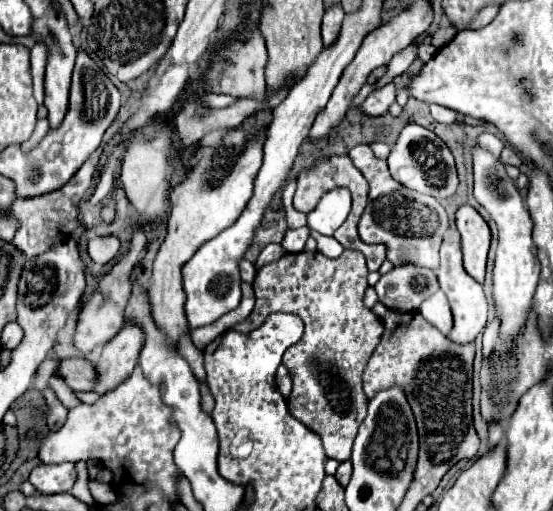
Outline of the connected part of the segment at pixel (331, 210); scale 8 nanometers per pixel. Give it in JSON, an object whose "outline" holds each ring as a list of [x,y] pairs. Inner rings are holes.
{"outline":[[[347,188],[329,190],[315,210],[307,214],[307,226],[323,236],[333,236],[333,232],[347,220],[351,210],[351,194]]]}

